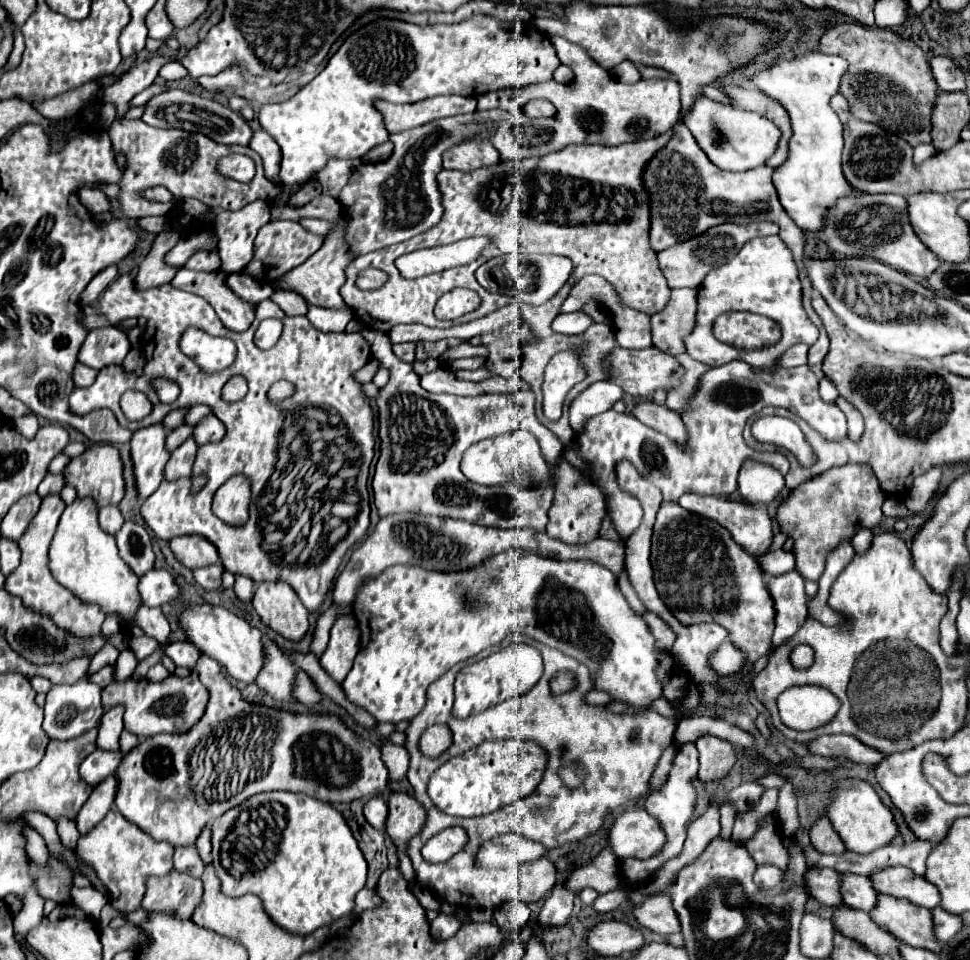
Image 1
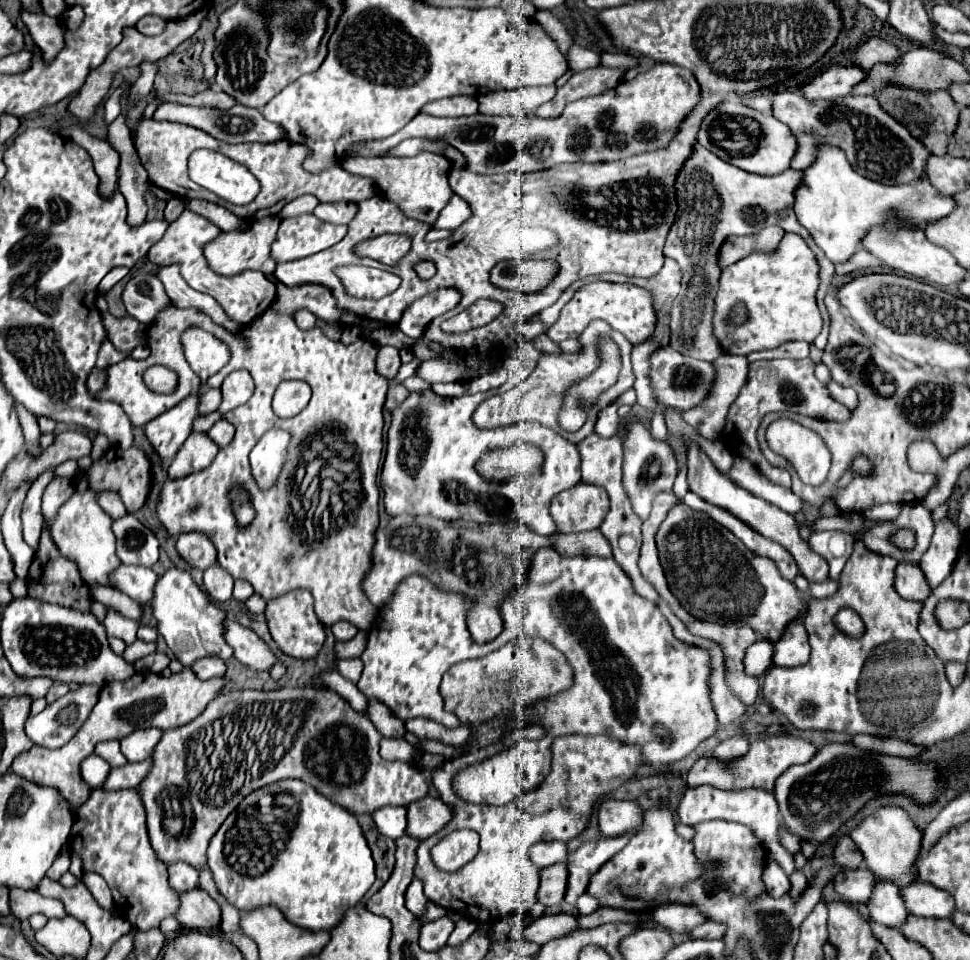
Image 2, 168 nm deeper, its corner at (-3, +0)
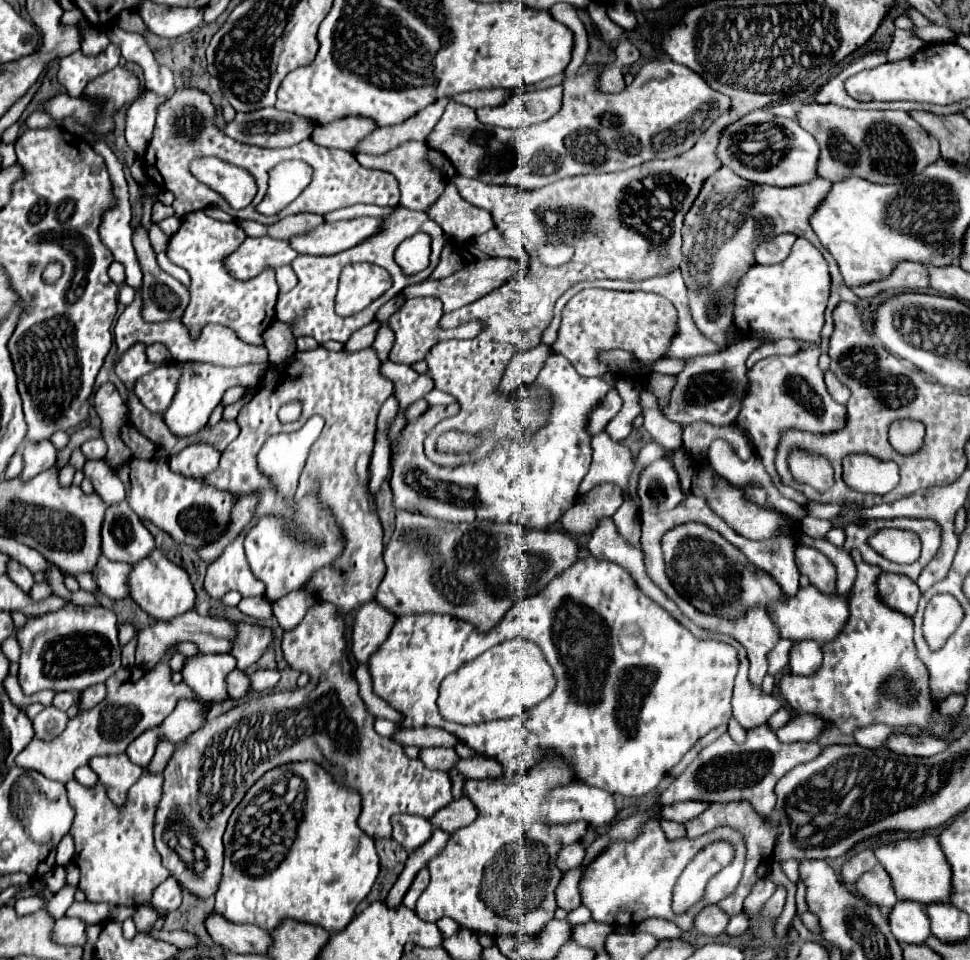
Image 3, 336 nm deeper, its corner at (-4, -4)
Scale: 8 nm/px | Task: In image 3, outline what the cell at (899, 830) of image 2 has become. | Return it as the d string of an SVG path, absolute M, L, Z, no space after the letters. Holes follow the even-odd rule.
M930 834L920 838L906 838L898 840L896 844L880 846L874 850L878 862L892 874L892 884L896 886L896 896L900 900L912 900L918 904L936 904L936 902L950 902L952 894L952 868L944 858L944 852L938 840Z

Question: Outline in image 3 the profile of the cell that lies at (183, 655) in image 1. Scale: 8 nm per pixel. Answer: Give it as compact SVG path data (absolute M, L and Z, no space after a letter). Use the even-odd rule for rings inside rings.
M232 670L232 674L228 674L228 692L234 700L242 700L244 696L248 696L252 692L248 674L242 670Z

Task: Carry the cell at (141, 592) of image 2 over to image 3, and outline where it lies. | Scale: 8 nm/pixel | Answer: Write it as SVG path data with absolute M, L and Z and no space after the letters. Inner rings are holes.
M104 556L98 558L98 564L92 570L92 578L102 594L106 594L112 600L126 598L128 588L126 588L126 578L128 578L130 566L124 562L112 562Z

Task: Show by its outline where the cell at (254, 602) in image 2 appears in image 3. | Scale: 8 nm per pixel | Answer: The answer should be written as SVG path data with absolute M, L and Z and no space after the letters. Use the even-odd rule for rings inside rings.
M296 590L274 602L274 616L276 616L278 624L282 626L282 630L292 630L302 622L306 610L312 608L316 602L318 602L318 598L314 598L314 594Z

